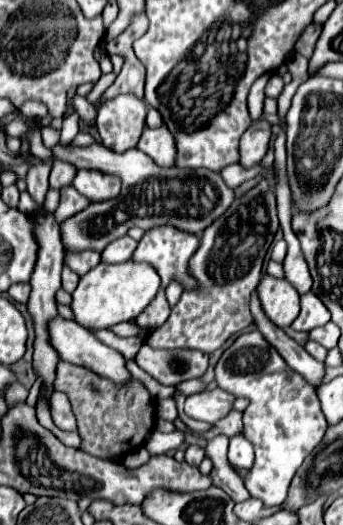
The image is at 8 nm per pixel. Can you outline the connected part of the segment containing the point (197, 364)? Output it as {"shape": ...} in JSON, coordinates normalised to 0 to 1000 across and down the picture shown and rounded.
{"shape":[[[411,657],[399,695],[475,733],[516,737],[545,722],[580,722],[609,695],[609,680],[580,669],[446,669]]]}

